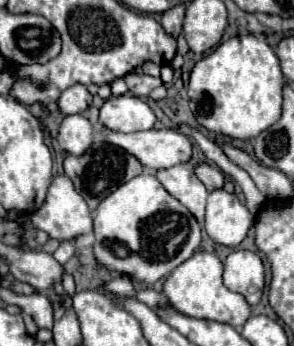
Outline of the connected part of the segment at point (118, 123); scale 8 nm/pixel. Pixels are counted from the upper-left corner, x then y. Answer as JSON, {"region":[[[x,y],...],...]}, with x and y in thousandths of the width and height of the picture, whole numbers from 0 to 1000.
{"region":[[[425,269],[412,280],[371,280],[350,298],[337,321],[337,355],[384,379],[446,384],[480,373],[520,373],[534,338],[493,292]]]}

